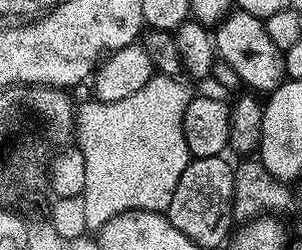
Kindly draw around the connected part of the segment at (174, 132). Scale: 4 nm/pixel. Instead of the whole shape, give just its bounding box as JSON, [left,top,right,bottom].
[73,72,193,219]

